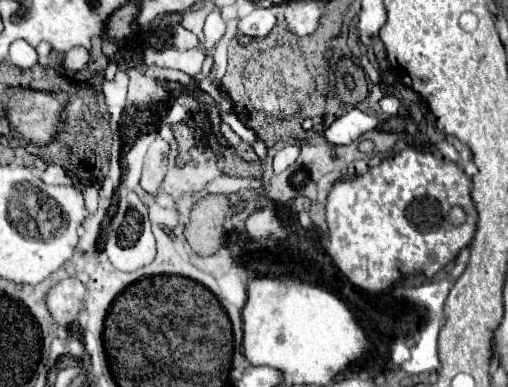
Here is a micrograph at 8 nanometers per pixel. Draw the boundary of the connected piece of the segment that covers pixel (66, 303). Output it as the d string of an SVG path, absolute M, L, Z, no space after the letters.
M64 278L58 284L54 284L48 294L46 294L46 306L52 314L52 318L60 326L68 326L74 322L80 306L82 306L82 296L86 288L78 278Z

